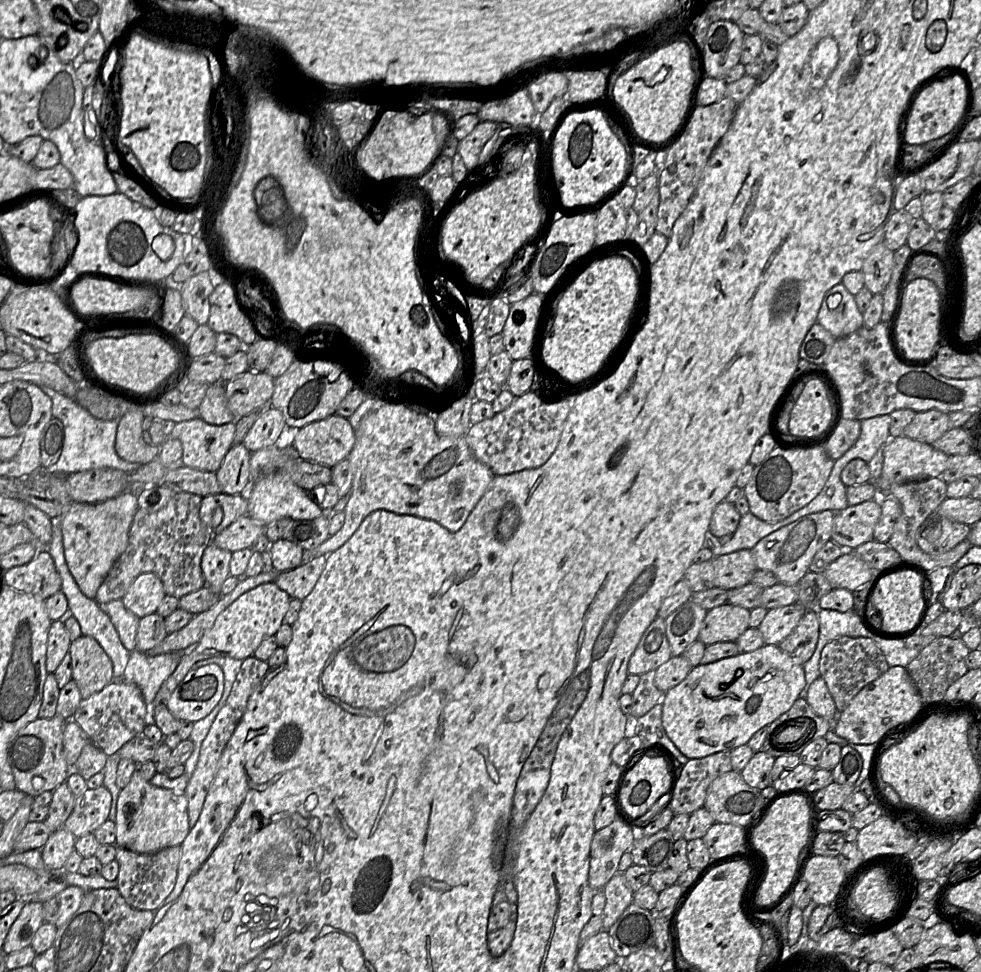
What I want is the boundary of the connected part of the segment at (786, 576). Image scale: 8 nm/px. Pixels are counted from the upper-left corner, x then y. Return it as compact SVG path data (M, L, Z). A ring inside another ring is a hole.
M832 510L808 514L762 538L750 550L757 568L774 574L779 583L797 585L817 551L831 540L835 514Z

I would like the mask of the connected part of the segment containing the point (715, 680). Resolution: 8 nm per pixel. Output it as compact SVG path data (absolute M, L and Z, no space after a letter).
M763 645L736 656L692 667L686 678L663 694L662 724L678 750L689 759L731 751L748 743L762 727L787 712L806 685L803 665L795 663L778 645Z

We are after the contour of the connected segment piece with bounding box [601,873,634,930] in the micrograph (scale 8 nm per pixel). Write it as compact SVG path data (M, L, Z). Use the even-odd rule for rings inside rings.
M617 873L603 888L606 904L601 915L603 929L608 930L624 910L633 903L634 892L628 886L623 873Z

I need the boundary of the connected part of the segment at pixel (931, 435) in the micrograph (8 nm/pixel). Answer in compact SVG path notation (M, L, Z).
M939 410L917 412L903 430L905 437L932 444L949 430L949 413Z

